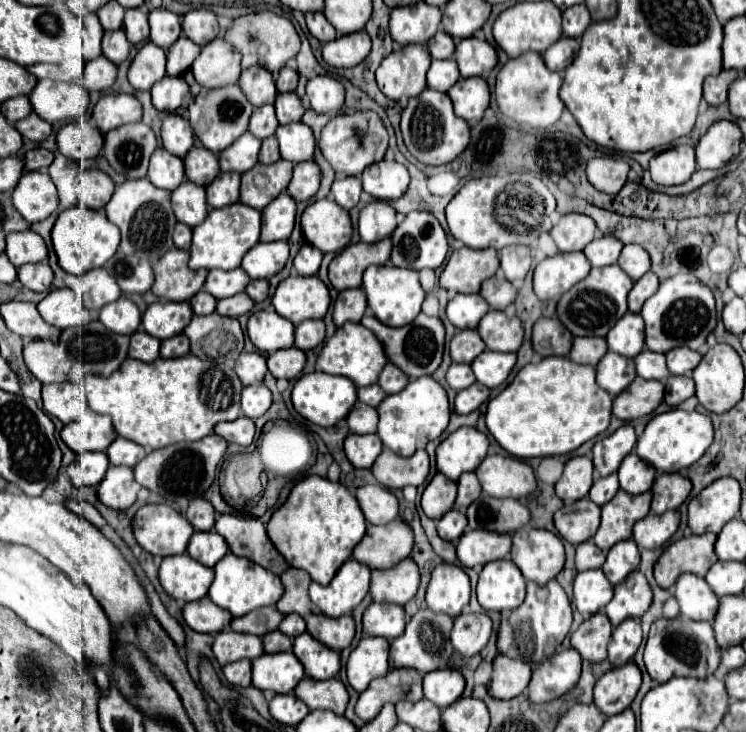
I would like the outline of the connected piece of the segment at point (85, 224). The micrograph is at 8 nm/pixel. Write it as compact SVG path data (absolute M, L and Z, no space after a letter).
M72 206L60 212L52 228L52 244L58 256L58 264L70 274L80 274L88 272L88 268L100 268L104 262L112 258L120 244L120 230L106 218L102 210Z

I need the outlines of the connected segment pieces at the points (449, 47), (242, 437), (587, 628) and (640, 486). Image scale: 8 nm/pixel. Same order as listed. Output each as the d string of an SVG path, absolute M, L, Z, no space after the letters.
M438 30L432 40L428 40L428 50L432 58L452 58L454 54L454 40L444 32Z
M240 416L232 422L220 422L216 424L214 432L222 436L226 442L234 442L240 446L250 446L254 440L254 420L248 420L246 416Z
M598 612L584 620L572 634L570 642L588 662L602 662L606 658L606 646L612 634L612 624L604 612Z
M630 452L618 468L618 478L620 478L620 488L624 492L642 494L650 490L652 480L656 478L656 470L652 468L652 464L644 462L634 452Z

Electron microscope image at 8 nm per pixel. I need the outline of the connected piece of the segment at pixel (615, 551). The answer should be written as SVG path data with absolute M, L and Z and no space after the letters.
M622 540L610 548L602 570L612 584L618 584L630 572L634 572L638 568L638 564L640 564L640 552L638 552L636 542L634 540Z

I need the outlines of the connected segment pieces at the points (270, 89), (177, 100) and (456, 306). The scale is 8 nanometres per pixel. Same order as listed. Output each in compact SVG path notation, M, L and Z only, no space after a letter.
M252 66L252 68L242 70L238 84L240 84L242 92L248 96L250 104L254 104L254 106L274 104L276 84L274 84L272 74L266 68Z
M164 76L160 82L152 86L152 104L156 110L164 112L174 112L176 108L182 106L184 98L188 96L188 84L186 80L174 78L174 76Z
M456 294L446 306L446 316L456 328L464 330L476 328L488 310L490 306L480 294Z

